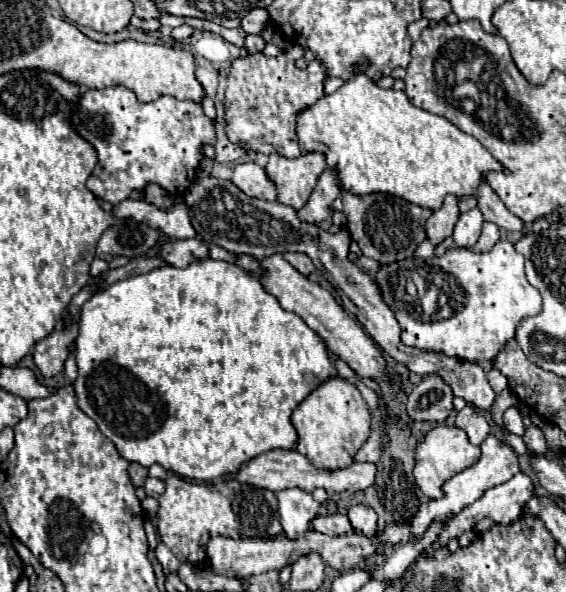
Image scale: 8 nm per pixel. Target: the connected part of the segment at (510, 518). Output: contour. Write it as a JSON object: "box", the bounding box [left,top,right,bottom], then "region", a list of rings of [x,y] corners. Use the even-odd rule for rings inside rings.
{"box":[425,473,535,555],"region":[[[517,473],[511,481],[507,481],[507,483],[503,483],[503,485],[497,485],[497,487],[485,491],[485,495],[483,495],[481,499],[477,499],[473,505],[469,505],[469,507],[465,507],[461,513],[457,513],[457,515],[453,517],[453,521],[451,521],[451,523],[445,527],[445,531],[441,533],[439,541],[433,543],[433,545],[425,551],[425,555],[431,553],[433,549],[445,547],[451,537],[461,537],[465,529],[473,529],[475,523],[477,523],[479,519],[483,519],[483,517],[491,517],[495,523],[505,523],[505,525],[517,521],[517,519],[521,517],[521,509],[525,507],[525,501],[529,501],[529,497],[533,497],[533,495],[535,495],[535,491],[533,491],[533,481],[531,481],[531,477],[525,475],[525,473]]]}

